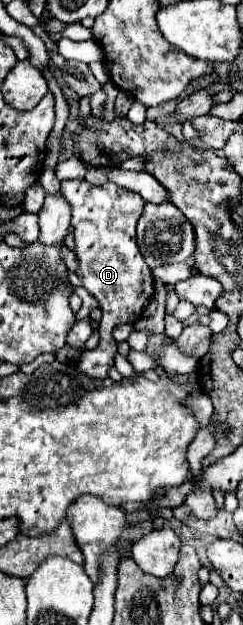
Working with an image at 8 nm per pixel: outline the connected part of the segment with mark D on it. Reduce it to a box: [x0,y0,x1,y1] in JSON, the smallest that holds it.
[60,180,154,380]

